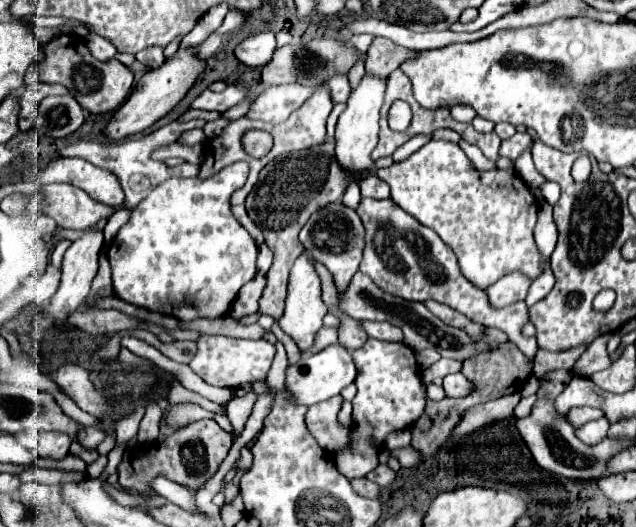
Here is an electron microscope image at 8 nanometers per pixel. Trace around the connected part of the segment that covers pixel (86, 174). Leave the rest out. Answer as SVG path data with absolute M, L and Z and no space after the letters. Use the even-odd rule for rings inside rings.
M54 159L36 175L36 179L40 183L76 185L96 201L110 207L120 207L124 201L124 193L116 175L82 159Z

